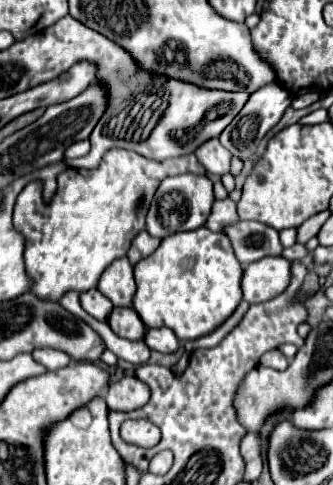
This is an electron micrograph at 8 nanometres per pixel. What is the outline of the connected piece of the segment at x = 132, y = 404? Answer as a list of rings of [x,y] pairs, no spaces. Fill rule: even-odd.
[[[126,376],[108,388],[104,400],[110,410],[130,412],[142,408],[146,400],[150,400],[150,388],[146,388],[146,384],[142,384],[136,376]]]

